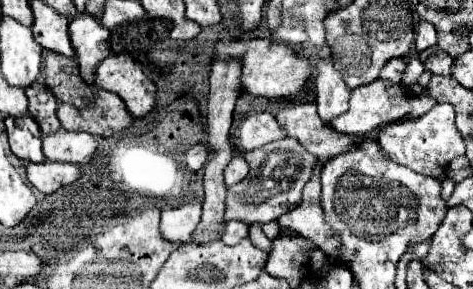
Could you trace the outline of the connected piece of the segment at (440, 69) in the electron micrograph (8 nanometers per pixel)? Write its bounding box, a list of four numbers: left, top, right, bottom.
[423,51,453,75]

